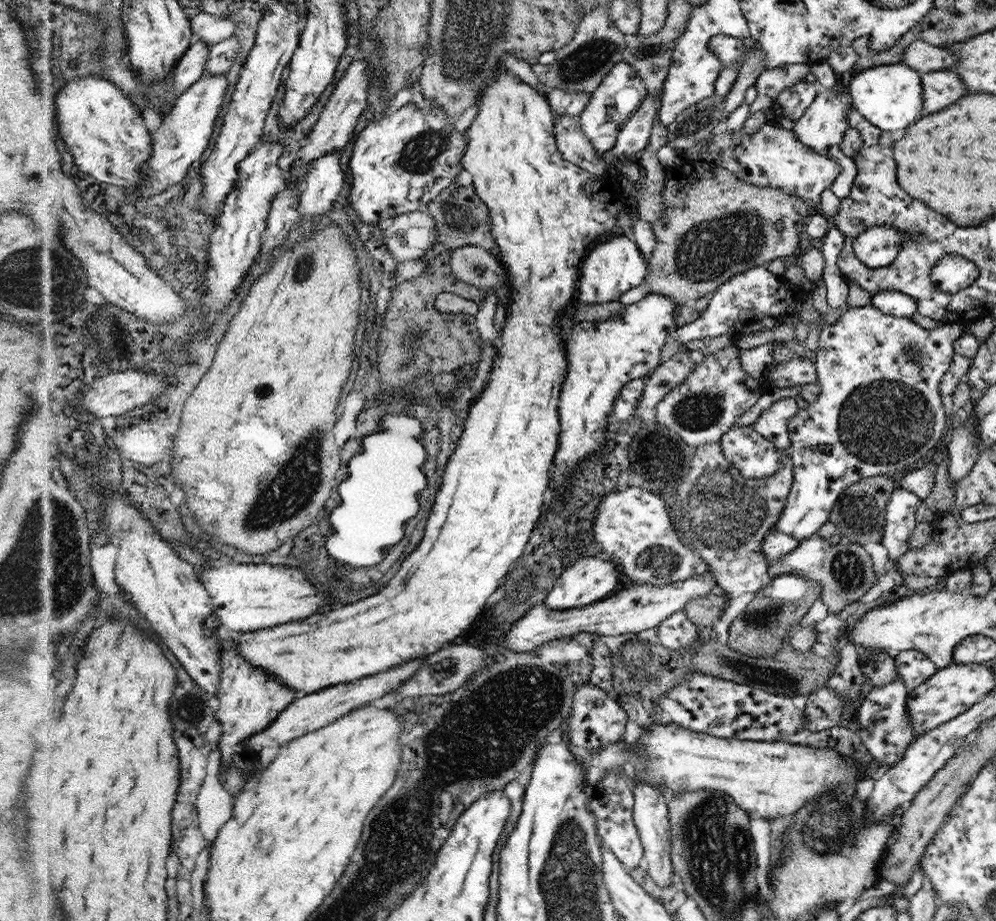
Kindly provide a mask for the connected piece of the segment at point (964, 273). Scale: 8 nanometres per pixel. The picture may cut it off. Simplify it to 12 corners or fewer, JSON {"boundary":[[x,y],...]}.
{"boundary":[[945,254],[930,282],[954,294],[968,288],[980,269],[959,254]]}

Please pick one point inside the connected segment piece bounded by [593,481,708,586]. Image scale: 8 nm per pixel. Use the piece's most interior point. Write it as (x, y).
(633, 525)

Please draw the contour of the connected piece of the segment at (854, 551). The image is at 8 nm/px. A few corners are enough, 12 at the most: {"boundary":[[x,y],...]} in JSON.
{"boundary":[[814,533],[770,563],[770,580],[795,574],[820,582],[836,614],[876,583],[861,544]]}

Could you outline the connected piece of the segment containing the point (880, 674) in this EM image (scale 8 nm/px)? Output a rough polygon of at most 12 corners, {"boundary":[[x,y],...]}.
{"boundary":[[857,646],[874,686],[898,677],[895,655]]}

